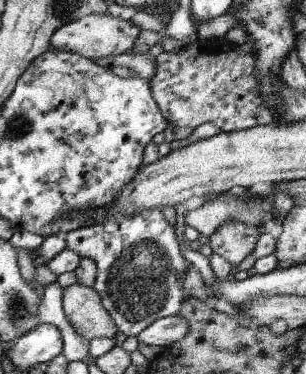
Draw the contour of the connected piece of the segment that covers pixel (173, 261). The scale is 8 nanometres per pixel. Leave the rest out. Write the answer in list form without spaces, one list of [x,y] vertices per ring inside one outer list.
[[[158,208],[140,210],[130,218],[116,216],[114,212],[100,223],[63,234],[68,249],[94,262],[96,282],[92,288],[112,318],[112,324],[126,336],[135,337],[152,322],[177,315],[180,304],[190,298],[182,284],[191,265],[178,248],[170,216],[160,211]]]

